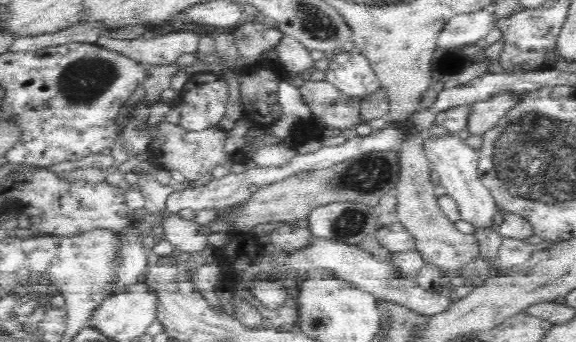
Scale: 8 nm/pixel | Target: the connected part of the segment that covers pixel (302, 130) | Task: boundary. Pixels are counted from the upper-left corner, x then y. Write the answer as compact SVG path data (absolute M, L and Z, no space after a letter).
M322 77L310 81L306 81L302 87L299 88L302 101L310 108L311 117L307 121L297 123L290 136L299 140L309 138L320 138L321 130L319 125L326 125L326 128L353 128L356 123L360 124L362 121L361 99L358 96L348 96L342 92L338 87L332 86L332 83L327 82Z

